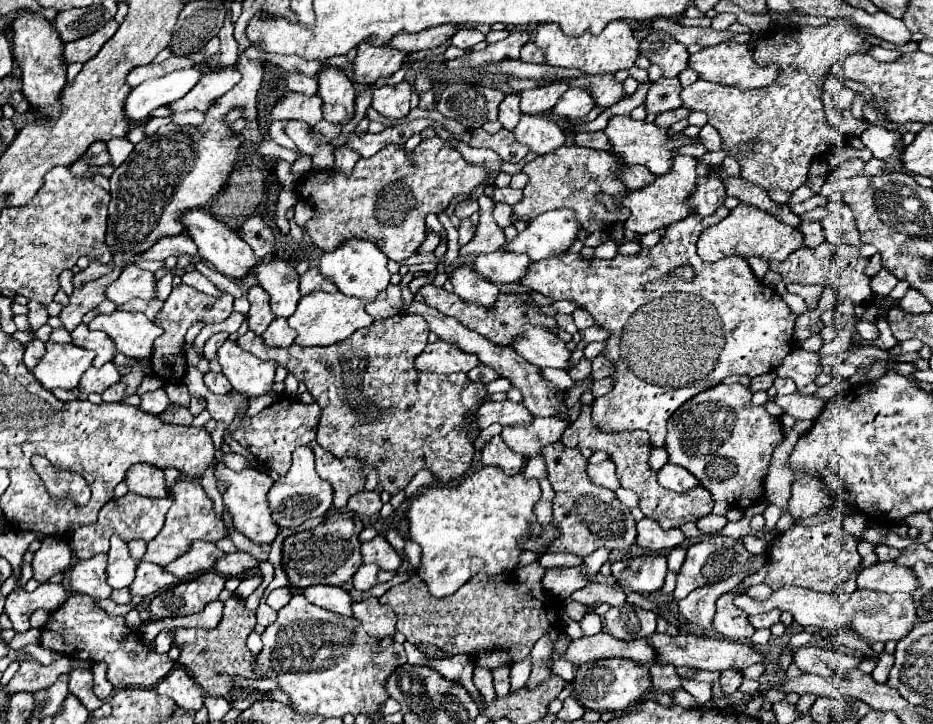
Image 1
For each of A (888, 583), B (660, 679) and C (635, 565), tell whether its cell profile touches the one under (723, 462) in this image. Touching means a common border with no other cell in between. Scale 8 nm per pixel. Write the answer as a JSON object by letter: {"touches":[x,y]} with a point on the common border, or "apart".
{"A":"apart","B":"apart","C":"apart"}

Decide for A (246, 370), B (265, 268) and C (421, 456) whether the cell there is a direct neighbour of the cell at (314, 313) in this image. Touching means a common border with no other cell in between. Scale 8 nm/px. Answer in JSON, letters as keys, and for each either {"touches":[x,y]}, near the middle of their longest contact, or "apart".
{"A":"apart","B":{"touches":[296,307]},"C":{"touches":[336,342]}}

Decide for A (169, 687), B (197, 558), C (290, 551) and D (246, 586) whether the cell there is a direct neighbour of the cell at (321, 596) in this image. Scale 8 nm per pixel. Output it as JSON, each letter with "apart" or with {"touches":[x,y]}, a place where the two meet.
{"A":"apart","B":"apart","C":{"touches":[320,584]},"D":"apart"}

